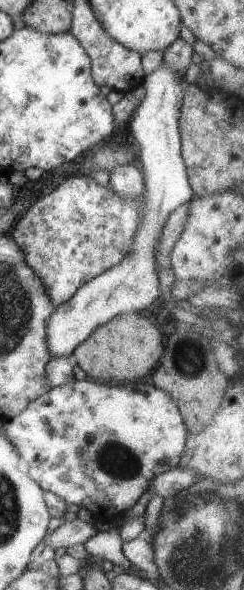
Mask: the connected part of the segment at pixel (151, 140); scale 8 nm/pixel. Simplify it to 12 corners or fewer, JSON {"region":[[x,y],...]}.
{"region":[[185,76],[142,78],[129,127],[141,214],[119,264],[47,318],[50,356],[161,301],[155,244],[194,197],[180,154]]}

